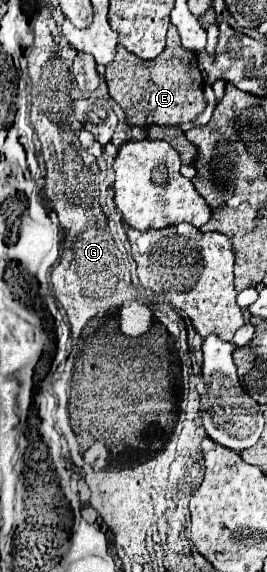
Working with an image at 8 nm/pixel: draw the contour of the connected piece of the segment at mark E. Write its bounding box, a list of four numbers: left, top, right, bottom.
[104,25,206,127]

